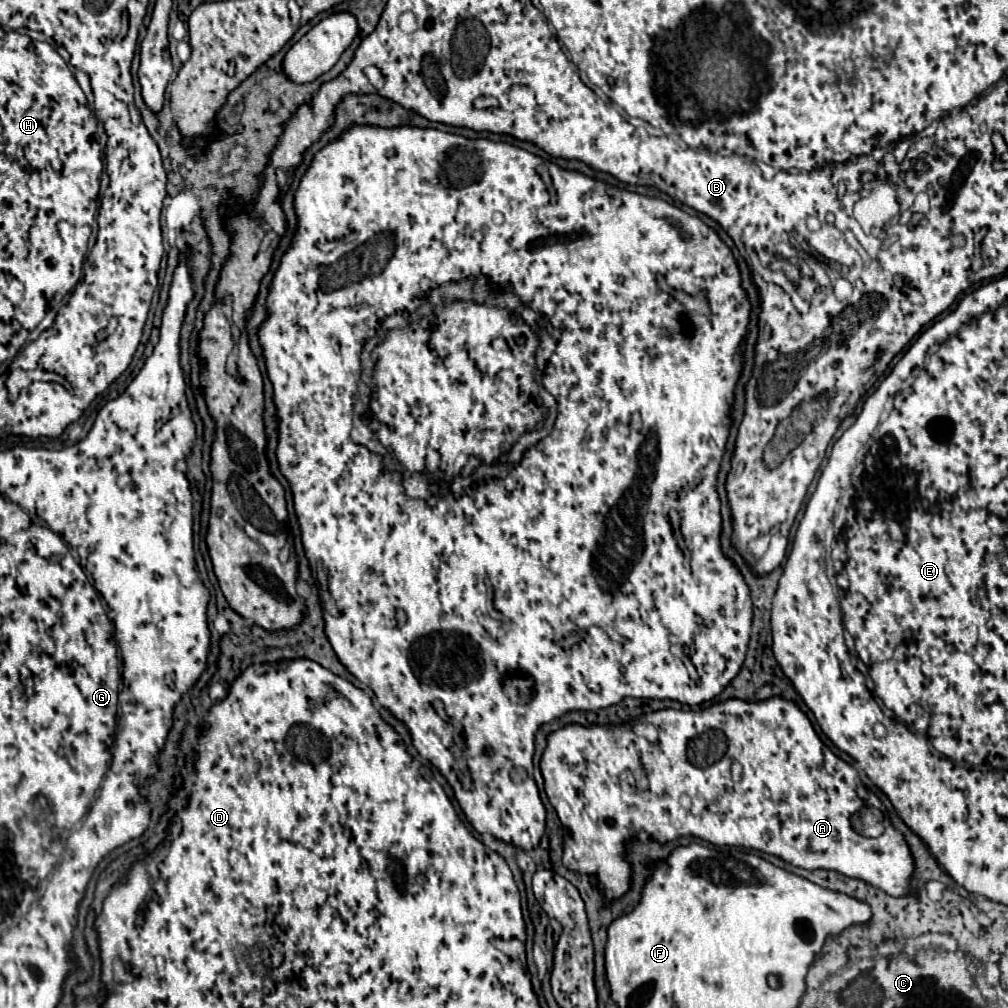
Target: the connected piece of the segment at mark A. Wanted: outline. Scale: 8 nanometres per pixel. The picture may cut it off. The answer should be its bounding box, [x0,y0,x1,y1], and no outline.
[540,695,918,901]

